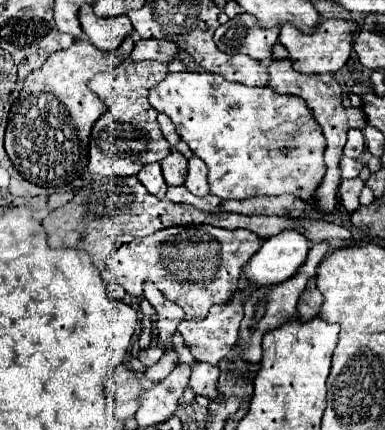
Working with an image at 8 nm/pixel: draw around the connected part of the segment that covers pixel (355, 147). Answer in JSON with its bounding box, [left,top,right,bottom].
[344,130,364,158]

